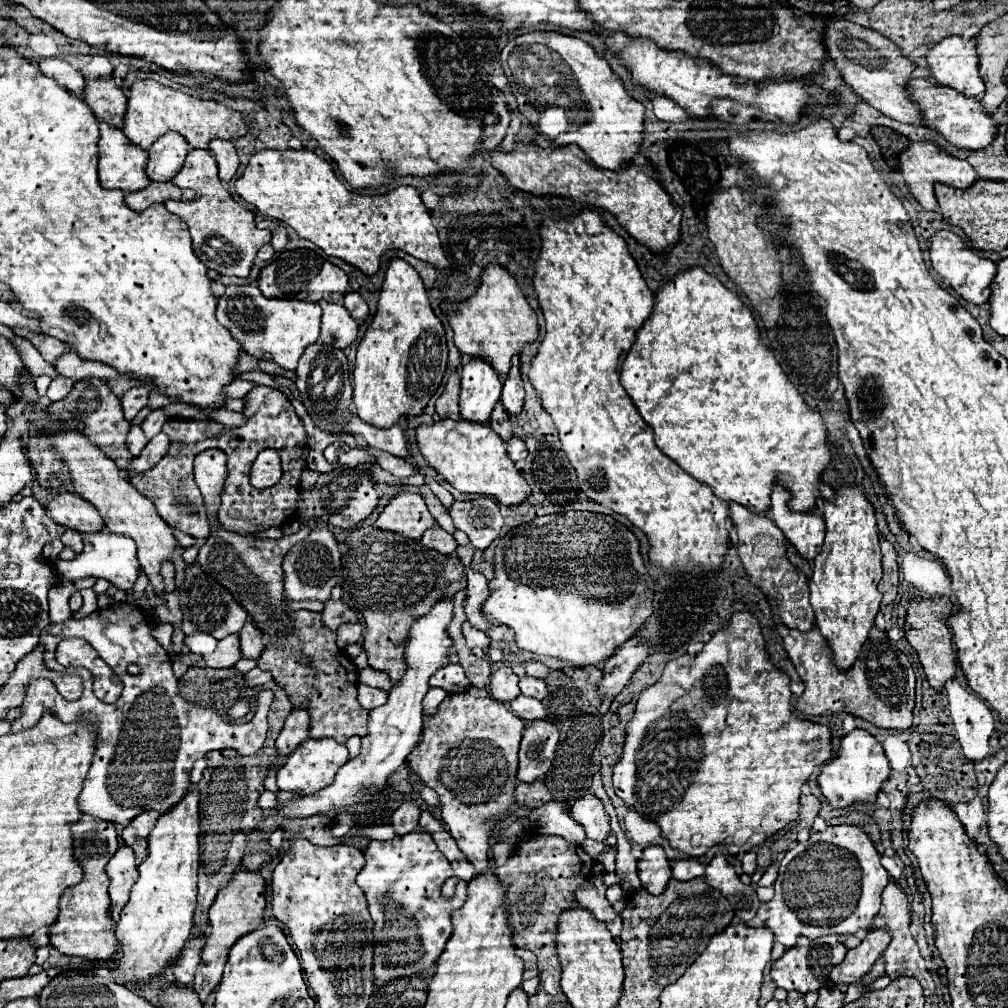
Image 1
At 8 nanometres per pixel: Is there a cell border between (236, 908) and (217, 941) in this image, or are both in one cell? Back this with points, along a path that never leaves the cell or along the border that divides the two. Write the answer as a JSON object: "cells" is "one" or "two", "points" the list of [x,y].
{"cells":"one","points":[[232,927]]}

